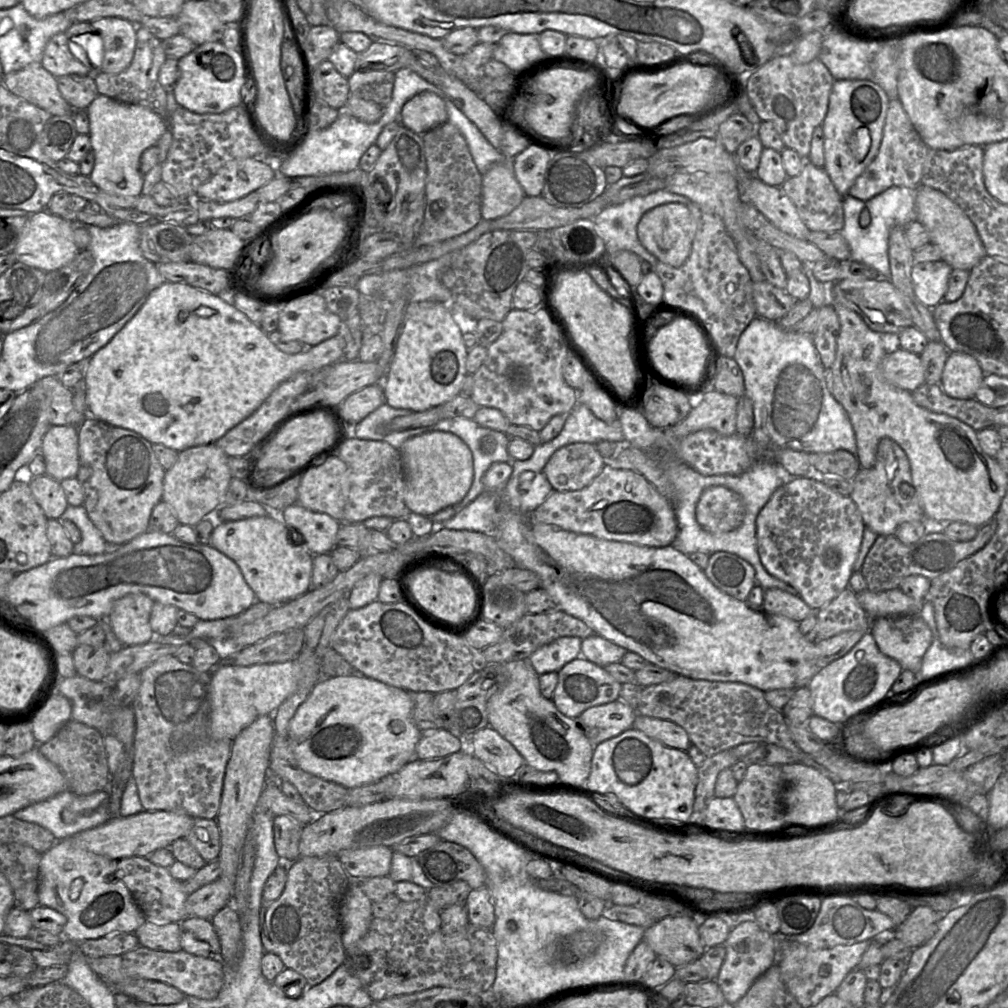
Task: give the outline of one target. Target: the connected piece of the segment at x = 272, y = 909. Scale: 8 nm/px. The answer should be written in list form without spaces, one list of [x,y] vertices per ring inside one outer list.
[[[337,855],[299,857],[287,864],[287,880],[280,897],[267,908],[260,908],[260,935],[265,952],[278,955],[285,967],[300,973],[309,986],[324,981],[345,961],[339,908],[351,882]]]

